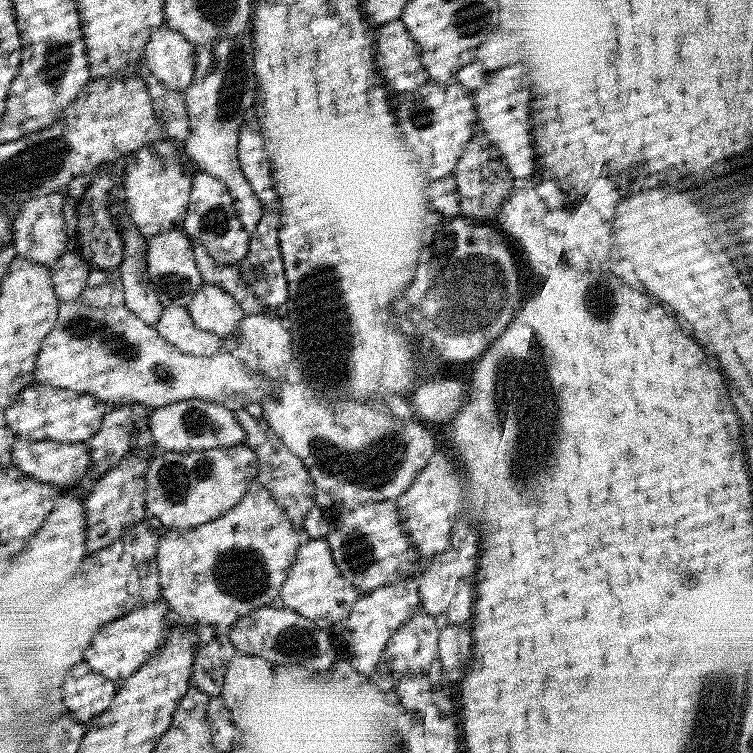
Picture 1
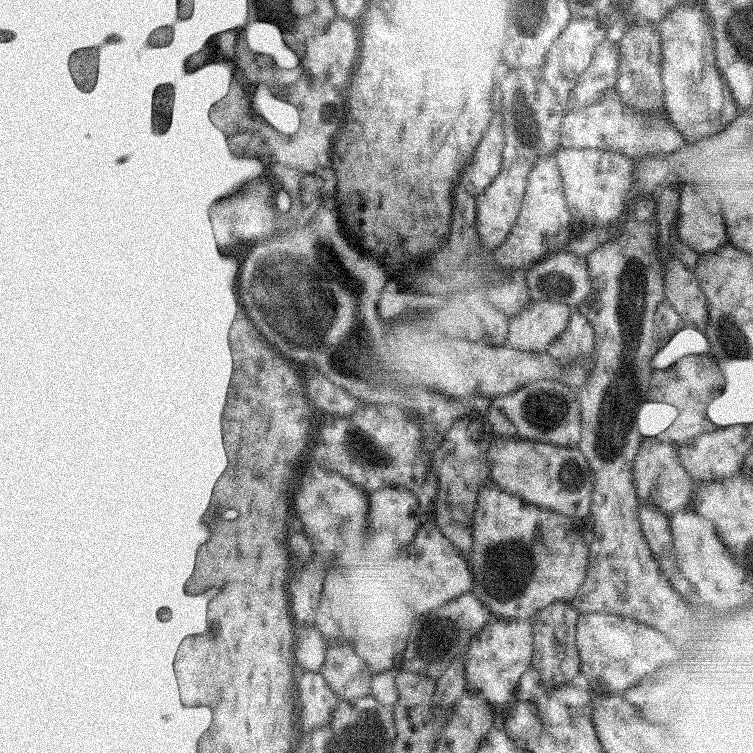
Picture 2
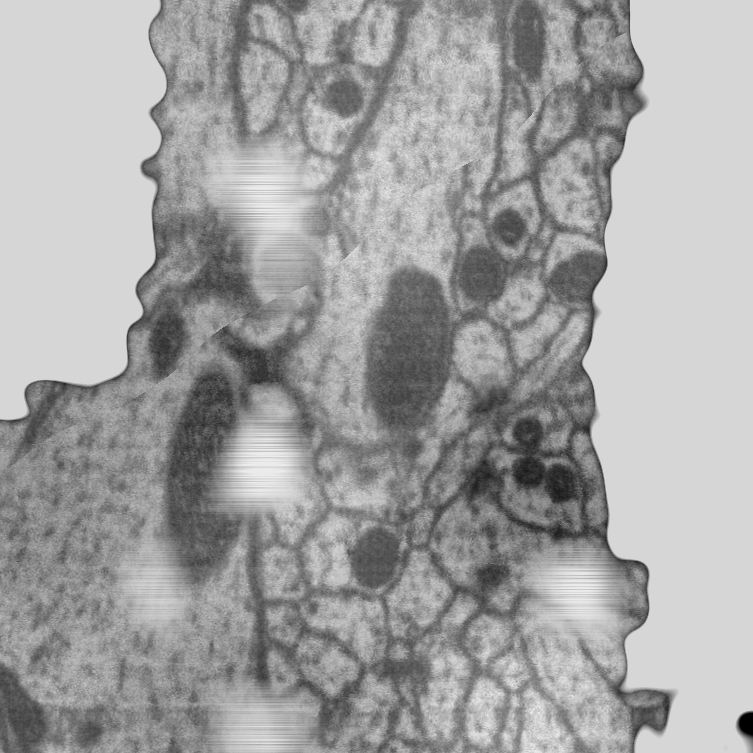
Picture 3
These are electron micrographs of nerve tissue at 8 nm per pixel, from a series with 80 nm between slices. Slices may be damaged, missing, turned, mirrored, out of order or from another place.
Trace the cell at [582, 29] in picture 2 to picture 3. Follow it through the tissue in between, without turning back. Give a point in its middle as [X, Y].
[596, 31]

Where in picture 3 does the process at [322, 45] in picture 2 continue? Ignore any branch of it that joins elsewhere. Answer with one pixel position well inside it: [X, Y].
[375, 37]

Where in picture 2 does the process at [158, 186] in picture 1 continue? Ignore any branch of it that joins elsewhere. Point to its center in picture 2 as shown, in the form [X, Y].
[595, 184]

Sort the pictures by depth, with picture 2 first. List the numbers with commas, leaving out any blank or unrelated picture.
2, 1, 3

